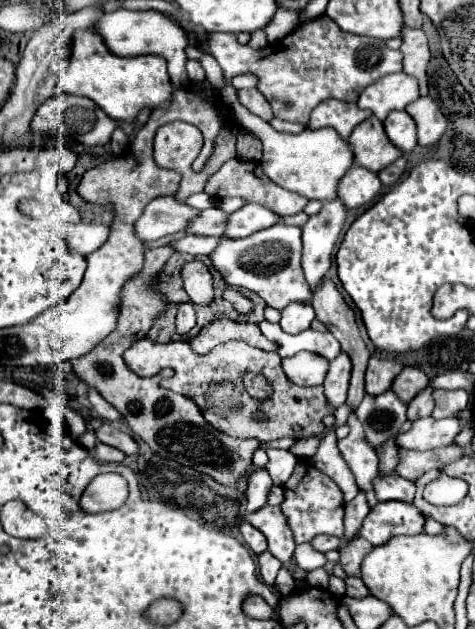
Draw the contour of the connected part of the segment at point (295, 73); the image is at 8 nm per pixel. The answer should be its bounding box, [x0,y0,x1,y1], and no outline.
[209,16,403,124]

